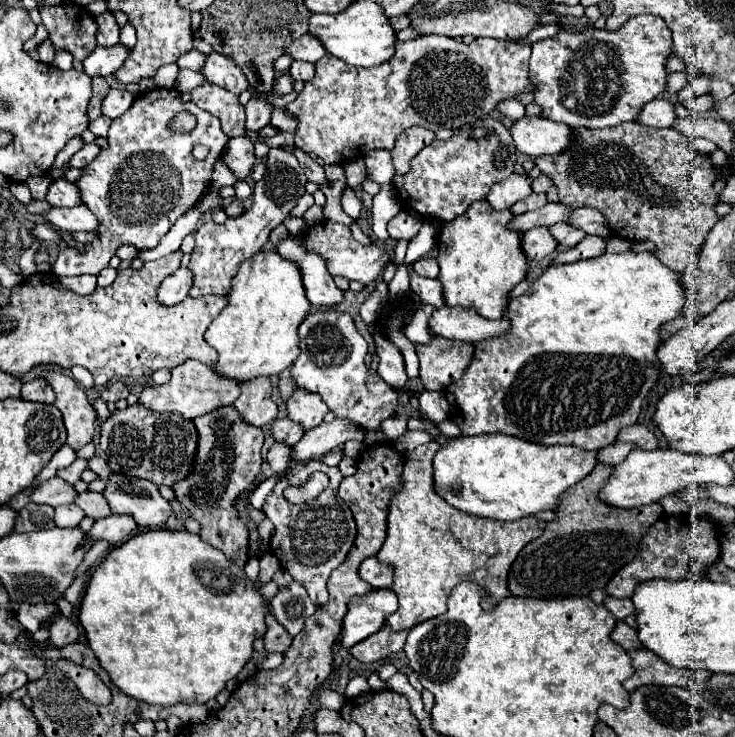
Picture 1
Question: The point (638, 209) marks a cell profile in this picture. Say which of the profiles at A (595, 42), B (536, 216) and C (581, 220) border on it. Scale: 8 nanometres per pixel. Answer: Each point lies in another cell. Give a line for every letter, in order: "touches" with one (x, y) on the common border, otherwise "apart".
A: touches (604, 127)
B: touches (567, 203)
C: touches (599, 211)

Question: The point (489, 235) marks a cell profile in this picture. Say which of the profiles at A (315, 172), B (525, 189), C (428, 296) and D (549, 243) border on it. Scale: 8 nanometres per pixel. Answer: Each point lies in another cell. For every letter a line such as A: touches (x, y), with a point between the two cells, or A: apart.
A: apart
B: touches (493, 207)
C: touches (442, 290)
D: touches (523, 248)

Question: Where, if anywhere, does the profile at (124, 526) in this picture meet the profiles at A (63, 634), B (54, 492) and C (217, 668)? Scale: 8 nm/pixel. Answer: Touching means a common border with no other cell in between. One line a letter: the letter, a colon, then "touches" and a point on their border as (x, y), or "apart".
A: apart
B: apart
C: touches (124, 541)

